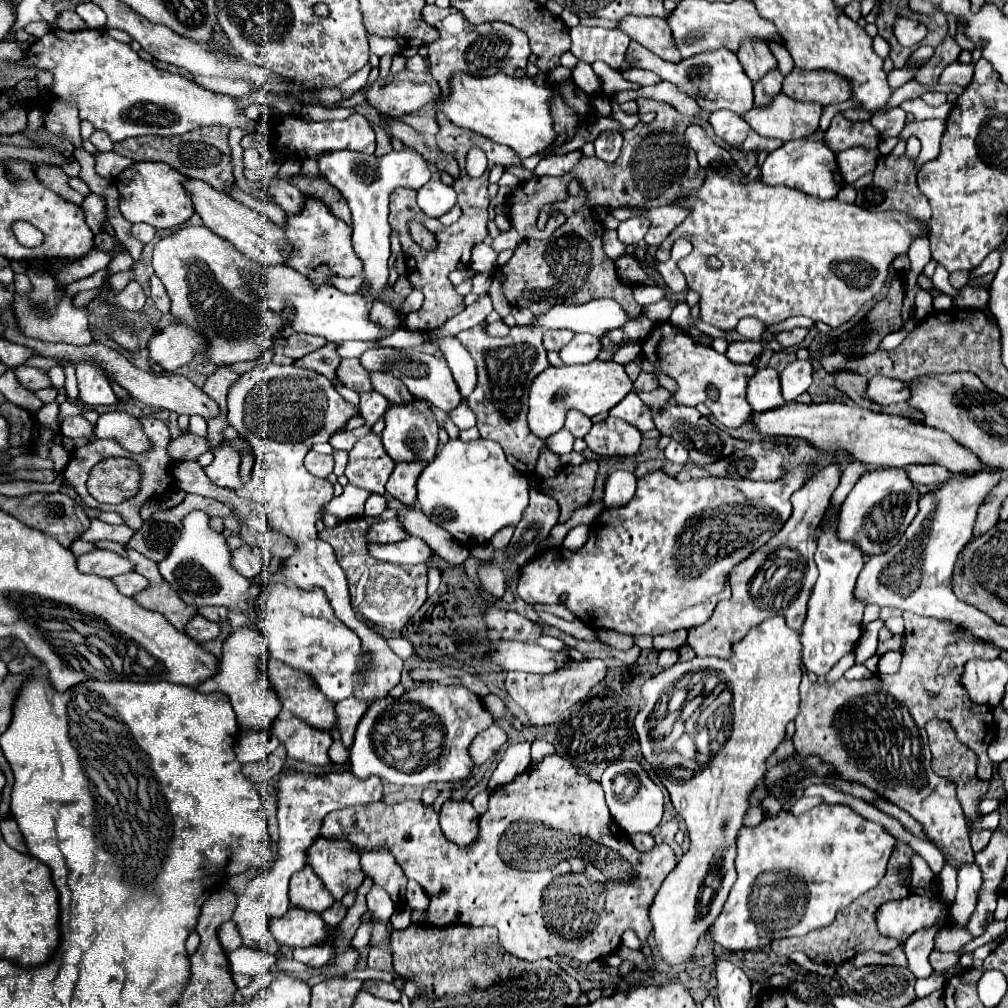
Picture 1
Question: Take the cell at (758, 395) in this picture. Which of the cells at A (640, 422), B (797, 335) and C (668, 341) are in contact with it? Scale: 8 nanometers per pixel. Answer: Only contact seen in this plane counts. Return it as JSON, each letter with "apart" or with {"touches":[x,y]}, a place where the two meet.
{"A":"apart","B":"apart","C":{"touches":[746,390]}}

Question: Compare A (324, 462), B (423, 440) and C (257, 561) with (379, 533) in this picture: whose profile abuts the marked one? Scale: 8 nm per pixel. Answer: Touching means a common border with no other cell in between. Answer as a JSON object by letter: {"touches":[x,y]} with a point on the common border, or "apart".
{"A":"apart","B":"apart","C":"apart"}

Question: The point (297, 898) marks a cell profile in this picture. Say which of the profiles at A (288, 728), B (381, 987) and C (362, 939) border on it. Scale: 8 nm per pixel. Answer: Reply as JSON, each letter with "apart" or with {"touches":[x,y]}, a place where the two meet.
{"A":"apart","B":"apart","C":"apart"}

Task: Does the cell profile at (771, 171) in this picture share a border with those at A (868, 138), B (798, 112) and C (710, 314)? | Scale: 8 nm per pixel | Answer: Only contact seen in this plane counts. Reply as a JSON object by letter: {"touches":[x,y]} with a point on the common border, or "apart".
{"A":{"touches":[828,146]},"B":{"touches":[795,139]},"C":{"touches":[797,190]}}

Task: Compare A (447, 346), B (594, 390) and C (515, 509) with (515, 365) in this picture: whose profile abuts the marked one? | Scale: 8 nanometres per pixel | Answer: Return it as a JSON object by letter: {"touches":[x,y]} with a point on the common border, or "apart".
{"A":{"touches":[473,360]},"B":{"touches":[527,407]},"C":{"touches":[505,455]}}

